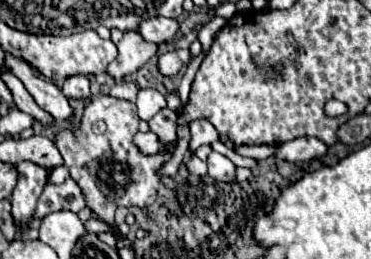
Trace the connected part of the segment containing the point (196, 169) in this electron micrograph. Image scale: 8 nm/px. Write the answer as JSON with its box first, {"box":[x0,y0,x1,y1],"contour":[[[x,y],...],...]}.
{"box":[187,155,207,175],"contour":[[[191,155],[191,159],[187,161],[187,171],[191,173],[191,175],[207,175],[207,165],[205,165],[205,161],[201,161],[199,157],[195,157],[195,155]]]}

